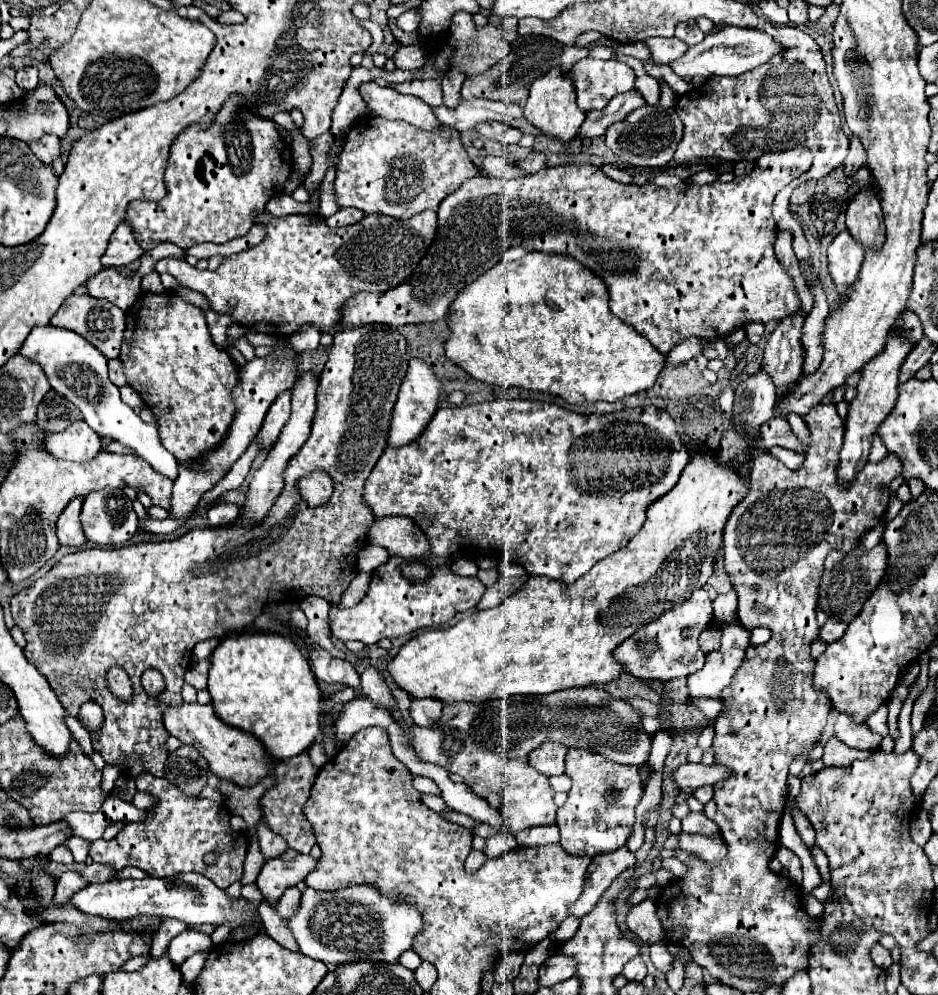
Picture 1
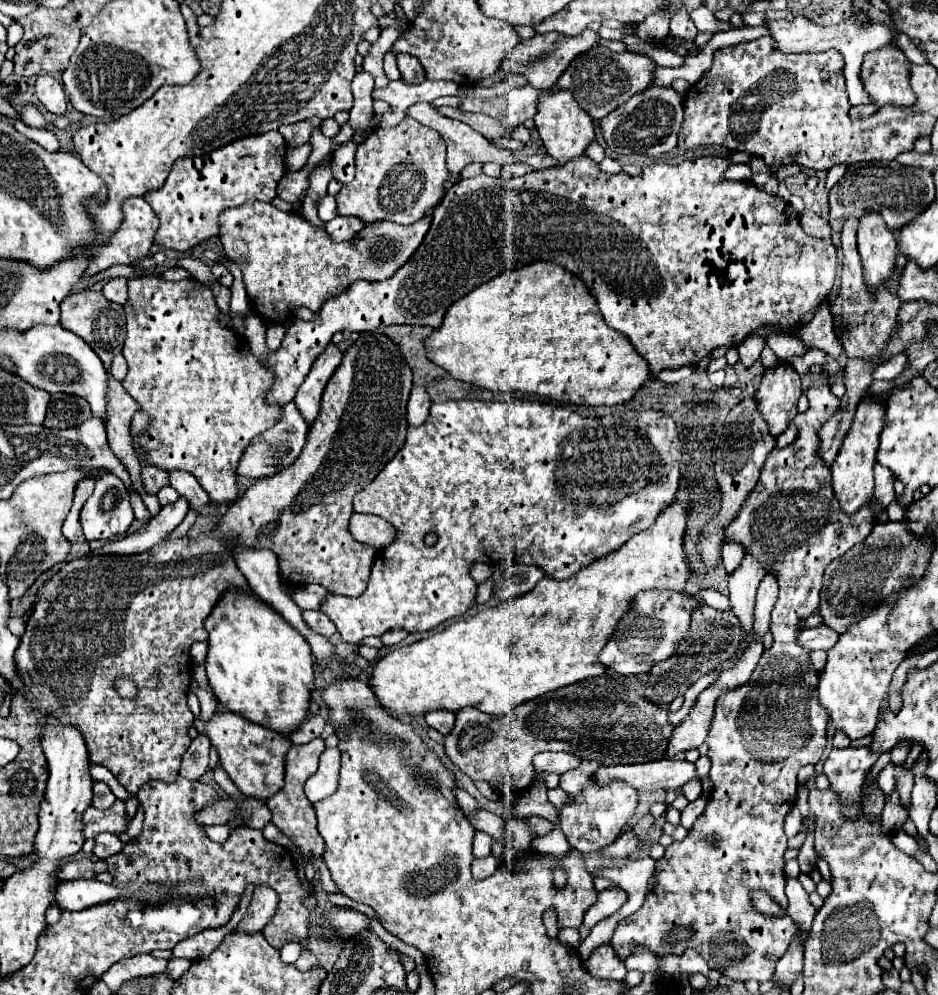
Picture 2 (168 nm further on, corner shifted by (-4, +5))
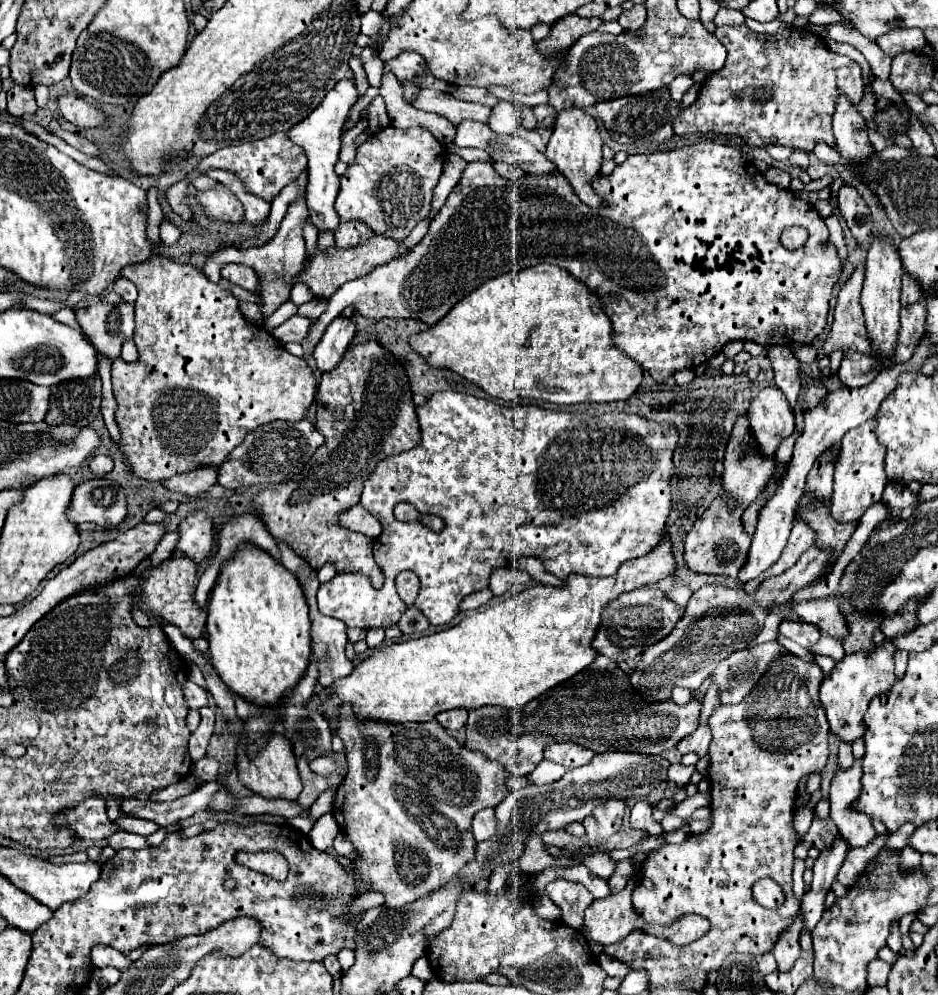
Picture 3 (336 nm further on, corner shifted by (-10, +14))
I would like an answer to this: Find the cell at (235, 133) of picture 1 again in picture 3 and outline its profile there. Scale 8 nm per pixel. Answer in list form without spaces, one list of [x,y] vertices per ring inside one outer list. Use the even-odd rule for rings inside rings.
[[[276,132],[268,138],[260,138],[260,140],[252,140],[252,142],[244,142],[244,144],[238,144],[238,146],[226,146],[222,150],[216,150],[216,154],[210,154],[206,158],[202,158],[196,168],[192,172],[188,172],[182,180],[178,180],[176,184],[172,184],[170,188],[166,188],[166,200],[168,204],[172,206],[172,210],[182,216],[184,220],[192,220],[194,212],[192,208],[186,204],[186,198],[188,196],[188,188],[190,184],[200,178],[200,176],[206,176],[206,172],[210,168],[220,168],[220,170],[230,170],[232,174],[236,174],[242,184],[246,186],[246,190],[252,194],[252,196],[258,196],[258,198],[264,198],[268,202],[274,200],[274,196],[286,186],[290,184],[292,180],[298,178],[298,174],[306,168],[306,156],[304,156],[304,150],[300,146],[296,146],[284,132]]]

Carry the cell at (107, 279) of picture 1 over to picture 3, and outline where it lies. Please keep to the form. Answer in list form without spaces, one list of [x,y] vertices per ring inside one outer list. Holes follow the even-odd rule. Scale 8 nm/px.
[[[118,276],[116,282],[112,284],[112,288],[114,288],[114,292],[120,294],[126,302],[134,302],[134,300],[136,300],[136,286],[134,286],[130,280],[126,280],[124,276]]]

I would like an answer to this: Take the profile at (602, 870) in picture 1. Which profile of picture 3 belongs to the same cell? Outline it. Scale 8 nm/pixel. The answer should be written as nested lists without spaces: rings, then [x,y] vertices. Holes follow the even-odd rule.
[[[634,804],[630,812],[630,826],[636,830],[648,830],[650,834],[660,834],[662,828],[652,820],[652,808],[648,804]]]

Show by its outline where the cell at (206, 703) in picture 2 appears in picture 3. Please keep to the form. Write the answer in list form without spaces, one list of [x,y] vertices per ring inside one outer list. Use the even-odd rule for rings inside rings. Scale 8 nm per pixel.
[[[204,706],[204,708],[200,708],[200,714],[202,714],[200,726],[190,736],[190,758],[192,758],[192,762],[198,762],[206,756],[206,748],[208,748],[212,732],[214,732],[214,718],[216,718],[214,710]]]

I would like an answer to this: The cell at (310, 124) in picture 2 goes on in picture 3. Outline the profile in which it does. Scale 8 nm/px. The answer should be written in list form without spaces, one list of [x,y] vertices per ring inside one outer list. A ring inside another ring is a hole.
[[[340,80],[328,94],[326,98],[320,102],[320,106],[316,110],[312,110],[308,114],[308,118],[304,118],[302,122],[298,122],[292,130],[288,130],[288,136],[294,144],[298,144],[300,148],[304,148],[306,158],[308,158],[308,188],[306,188],[306,204],[308,204],[308,212],[310,212],[310,220],[314,222],[314,226],[318,230],[328,228],[334,230],[340,222],[336,210],[334,210],[334,200],[338,196],[338,188],[340,188],[340,178],[334,172],[334,164],[338,162],[338,152],[340,152],[340,134],[342,134],[342,126],[348,118],[350,108],[356,104],[358,94],[356,94],[356,86],[354,80]]]

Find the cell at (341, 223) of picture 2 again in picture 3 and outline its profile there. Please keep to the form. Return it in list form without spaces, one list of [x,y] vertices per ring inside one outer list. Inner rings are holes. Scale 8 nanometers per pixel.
[[[340,222],[338,228],[334,230],[334,240],[338,248],[348,248],[348,246],[356,246],[364,240],[368,240],[372,236],[372,230],[368,230],[368,226],[364,226],[364,222]]]

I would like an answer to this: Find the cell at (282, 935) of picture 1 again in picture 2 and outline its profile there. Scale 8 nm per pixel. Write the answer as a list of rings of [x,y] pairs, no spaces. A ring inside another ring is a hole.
[[[304,951],[304,953],[298,957],[298,961],[296,961],[298,971],[308,971],[308,969],[312,969],[312,967],[316,967],[316,965],[320,965],[320,961],[318,961],[316,955],[312,955],[310,951]]]

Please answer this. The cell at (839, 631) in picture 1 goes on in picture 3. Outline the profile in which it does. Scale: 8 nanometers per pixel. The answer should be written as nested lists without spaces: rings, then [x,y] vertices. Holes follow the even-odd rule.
[[[784,620],[778,628],[778,634],[794,640],[804,648],[812,648],[820,640],[820,630],[814,624],[798,622],[798,620]]]

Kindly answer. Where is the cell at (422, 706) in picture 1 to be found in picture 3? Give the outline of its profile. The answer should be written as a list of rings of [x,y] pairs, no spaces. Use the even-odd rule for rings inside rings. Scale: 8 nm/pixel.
[[[464,708],[446,710],[446,712],[440,712],[440,714],[436,716],[436,720],[440,722],[440,726],[450,728],[450,730],[460,730],[460,728],[464,728],[466,718],[468,718],[468,712],[466,712]]]

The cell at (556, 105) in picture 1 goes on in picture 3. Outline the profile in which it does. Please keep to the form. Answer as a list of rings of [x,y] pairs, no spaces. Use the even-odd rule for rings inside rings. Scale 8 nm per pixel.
[[[580,108],[572,110],[562,110],[552,128],[552,136],[546,144],[546,156],[556,164],[556,168],[570,180],[574,192],[580,196],[580,200],[592,208],[600,206],[602,200],[590,186],[590,180],[600,174],[600,164],[602,164],[602,138],[598,132],[598,124],[594,116]]]

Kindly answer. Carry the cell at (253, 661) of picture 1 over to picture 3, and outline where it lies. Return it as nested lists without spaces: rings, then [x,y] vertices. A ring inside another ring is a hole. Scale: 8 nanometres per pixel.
[[[242,544],[236,554],[222,564],[220,576],[212,588],[212,600],[208,600],[206,638],[210,642],[210,662],[216,668],[224,684],[246,702],[256,706],[276,706],[300,678],[310,662],[310,618],[308,604],[302,588],[292,572],[276,564],[264,550]]]

